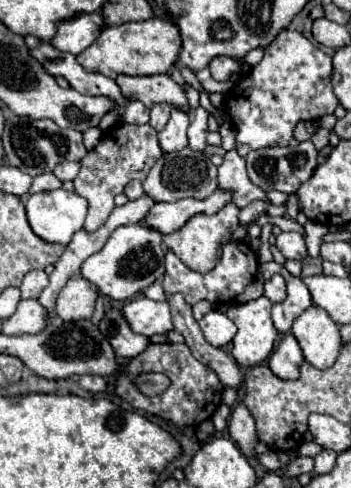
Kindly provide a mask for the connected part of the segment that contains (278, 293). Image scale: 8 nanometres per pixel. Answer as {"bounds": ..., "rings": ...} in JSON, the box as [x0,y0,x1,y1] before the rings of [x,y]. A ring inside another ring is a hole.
{"bounds":[264,275,286,303],"rings":[[[272,275],[266,283],[264,283],[264,295],[272,301],[272,303],[280,303],[286,297],[286,281],[282,275]]]}

